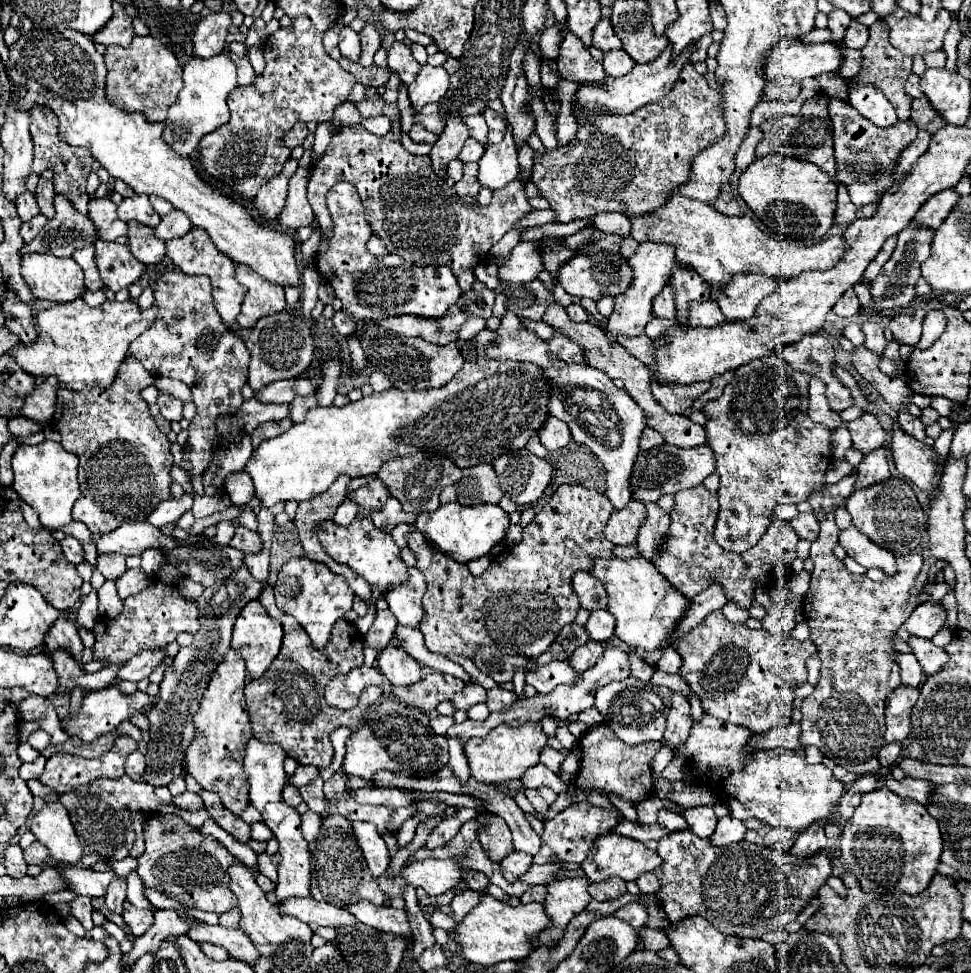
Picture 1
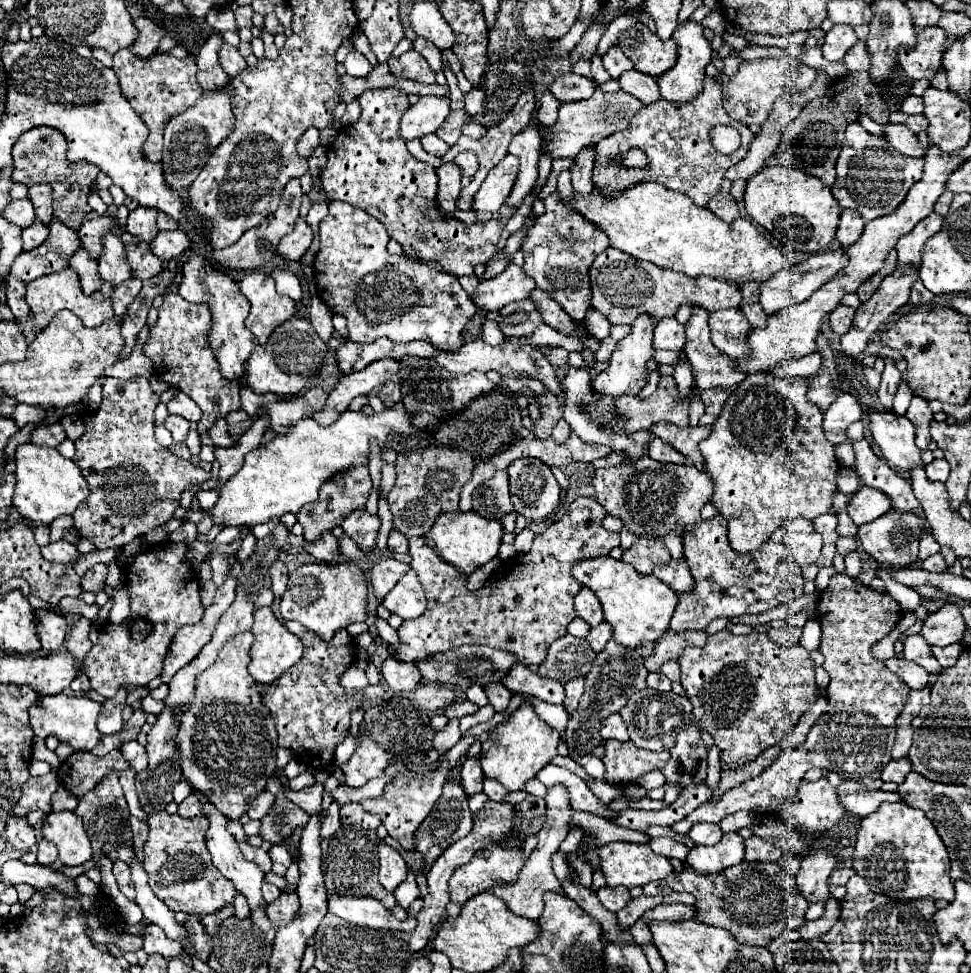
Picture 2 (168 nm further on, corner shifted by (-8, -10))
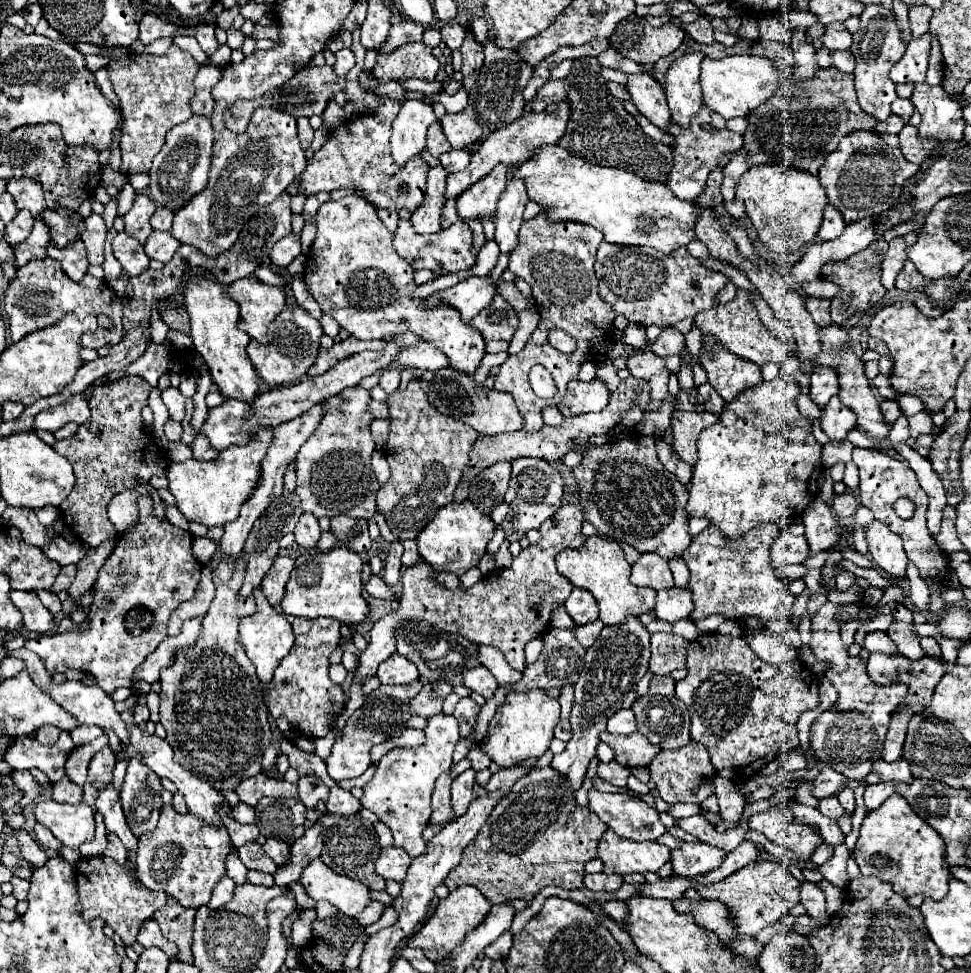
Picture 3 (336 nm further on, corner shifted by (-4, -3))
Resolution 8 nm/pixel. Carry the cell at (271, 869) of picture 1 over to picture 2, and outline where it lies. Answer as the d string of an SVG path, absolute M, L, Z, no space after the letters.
M276 844L270 848L270 858L272 858L272 872L278 874L278 876L284 876L288 866L292 864L292 856L288 854L288 850L284 850L284 846Z

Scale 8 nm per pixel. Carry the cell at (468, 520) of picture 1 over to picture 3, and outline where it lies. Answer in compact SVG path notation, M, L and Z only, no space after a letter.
M470 501L450 503L450 505L444 505L436 513L436 517L416 537L418 553L436 571L448 571L448 573L462 575L468 569L476 567L478 561L484 557L486 545L492 539L494 529L496 529L494 521L490 517L482 515Z

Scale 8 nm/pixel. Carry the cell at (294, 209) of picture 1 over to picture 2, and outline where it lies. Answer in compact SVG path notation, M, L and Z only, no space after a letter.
M298 218L294 230L280 240L278 254L288 260L300 260L302 254L308 250L310 242L312 242L312 230L304 218Z

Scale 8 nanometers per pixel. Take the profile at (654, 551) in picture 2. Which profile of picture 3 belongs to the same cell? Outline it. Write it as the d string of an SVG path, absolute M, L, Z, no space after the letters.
M640 555L638 563L632 567L630 581L640 587L652 587L654 591L672 589L674 585L668 561L658 555Z

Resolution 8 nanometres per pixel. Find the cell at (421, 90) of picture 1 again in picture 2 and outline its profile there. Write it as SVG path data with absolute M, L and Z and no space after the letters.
M420 96L420 100L406 110L400 122L400 136L404 140L422 138L436 132L450 112L450 98L446 96Z

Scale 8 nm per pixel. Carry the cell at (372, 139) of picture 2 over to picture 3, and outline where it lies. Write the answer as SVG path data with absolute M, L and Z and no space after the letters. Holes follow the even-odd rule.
M380 97L380 99L382 103L374 115L358 115L356 119L348 119L344 121L344 127L338 127L328 135L328 141L322 145L322 149L316 151L314 157L308 159L306 169L300 175L296 175L296 181L300 185L298 193L314 195L318 191L356 187L368 197L372 205L380 209L386 207L392 211L400 211L402 207L408 207L410 211L416 211L416 207L420 207L424 199L426 175L430 171L428 163L422 157L410 159L404 167L398 167L392 161L392 157L364 157L364 131L374 145L378 145L380 141L388 143L392 135L392 121L402 105L402 99L390 99L390 97ZM378 133L384 133L384 137L380 137ZM402 185L406 185L408 189L406 191L400 189Z

